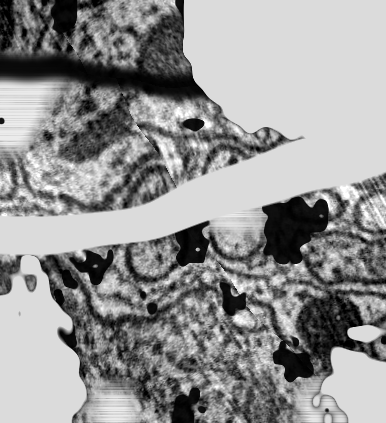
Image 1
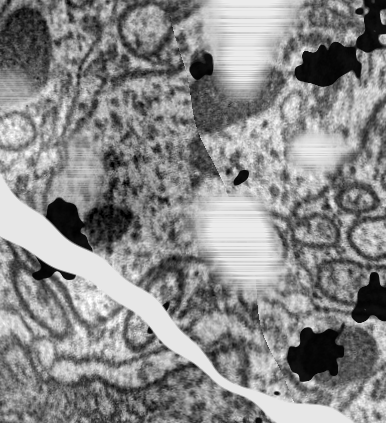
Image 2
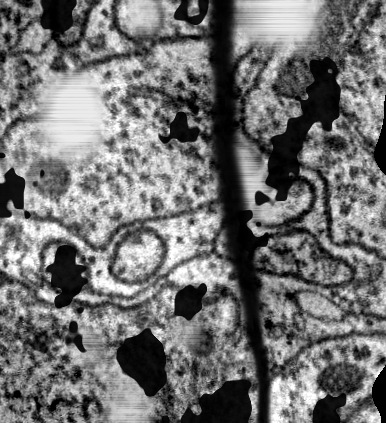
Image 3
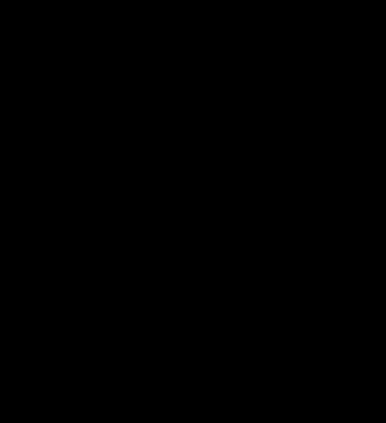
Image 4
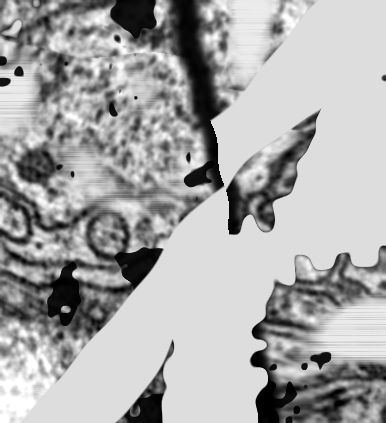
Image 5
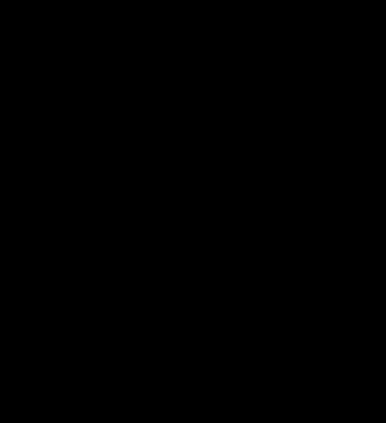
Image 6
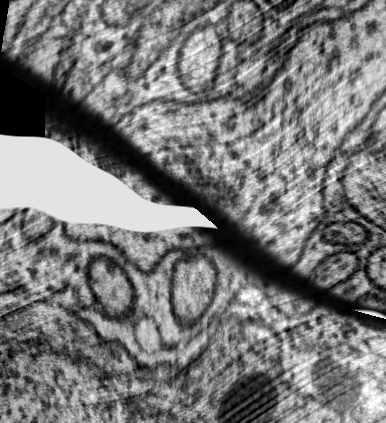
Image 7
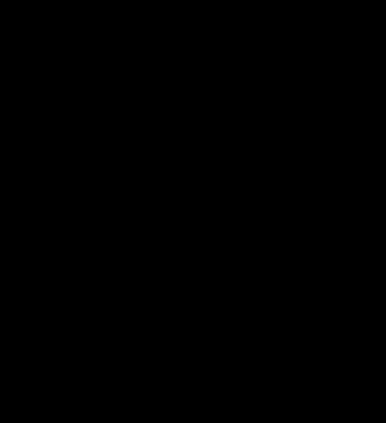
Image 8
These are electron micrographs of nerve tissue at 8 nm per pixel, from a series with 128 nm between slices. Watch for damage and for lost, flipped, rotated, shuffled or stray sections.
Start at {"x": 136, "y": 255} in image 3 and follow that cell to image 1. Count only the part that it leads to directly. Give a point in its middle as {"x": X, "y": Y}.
{"x": 160, "y": 250}

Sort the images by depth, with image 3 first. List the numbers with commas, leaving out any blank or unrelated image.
3, 7, 5, 2, 1

